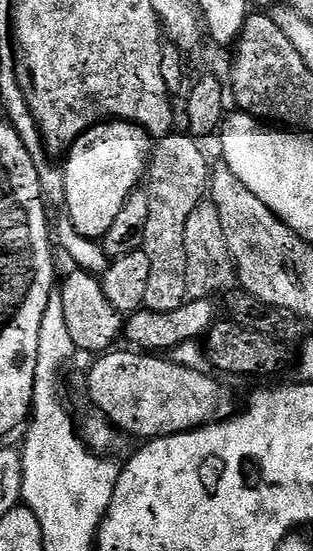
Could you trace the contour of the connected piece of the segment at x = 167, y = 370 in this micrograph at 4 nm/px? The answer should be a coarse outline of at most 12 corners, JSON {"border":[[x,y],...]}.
{"border":[[111,350],[86,388],[143,441],[213,421],[213,375]]}

